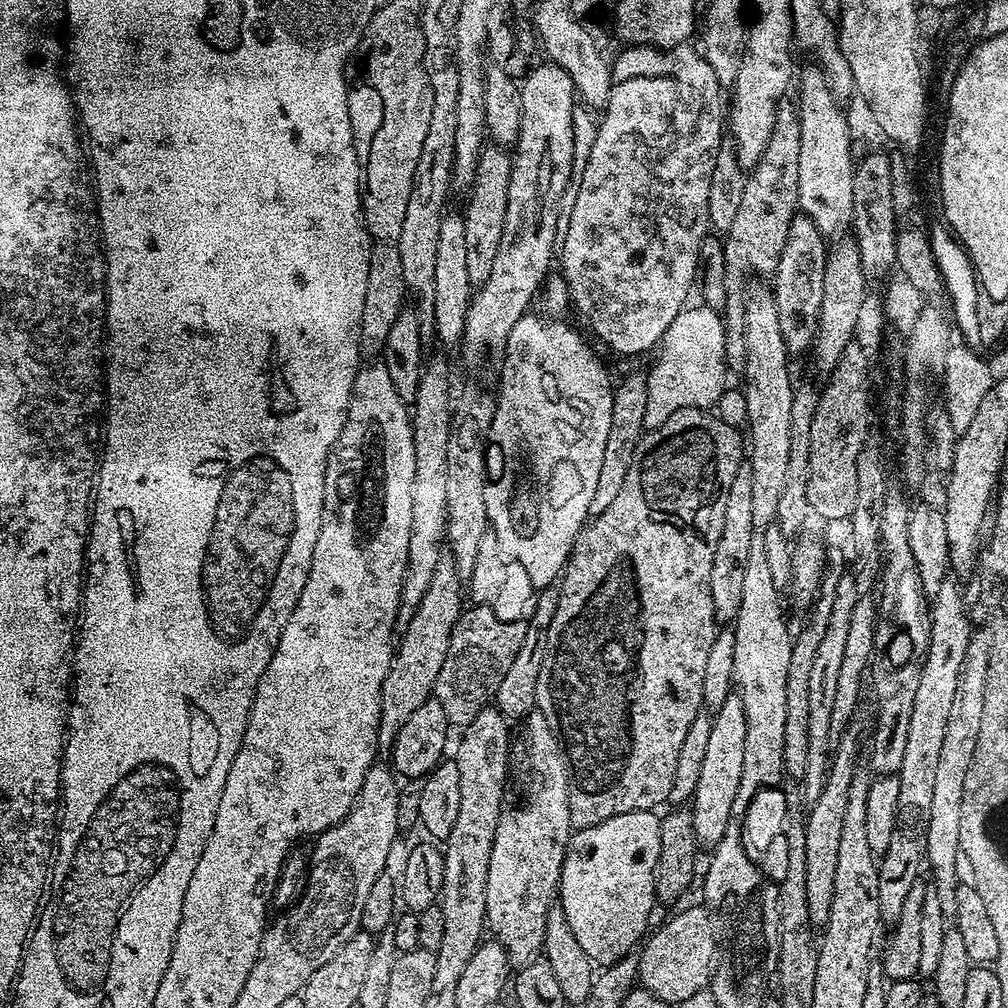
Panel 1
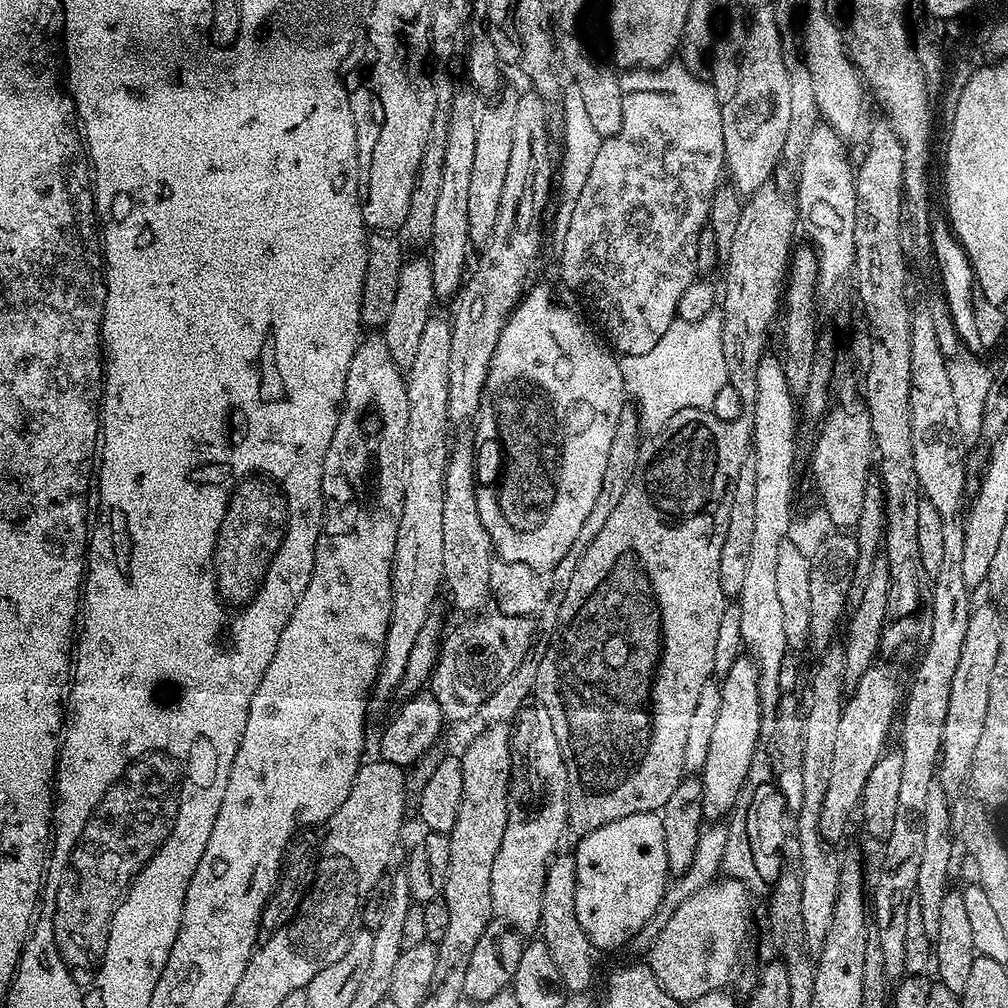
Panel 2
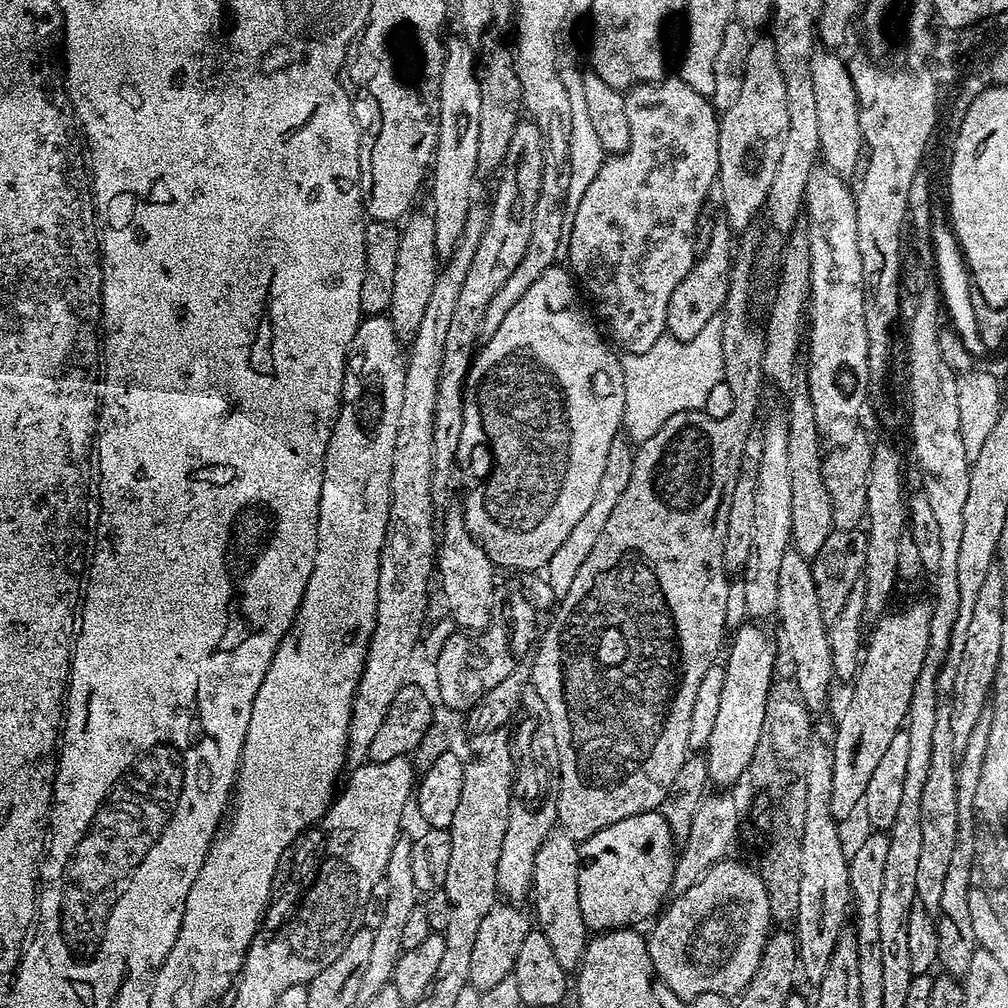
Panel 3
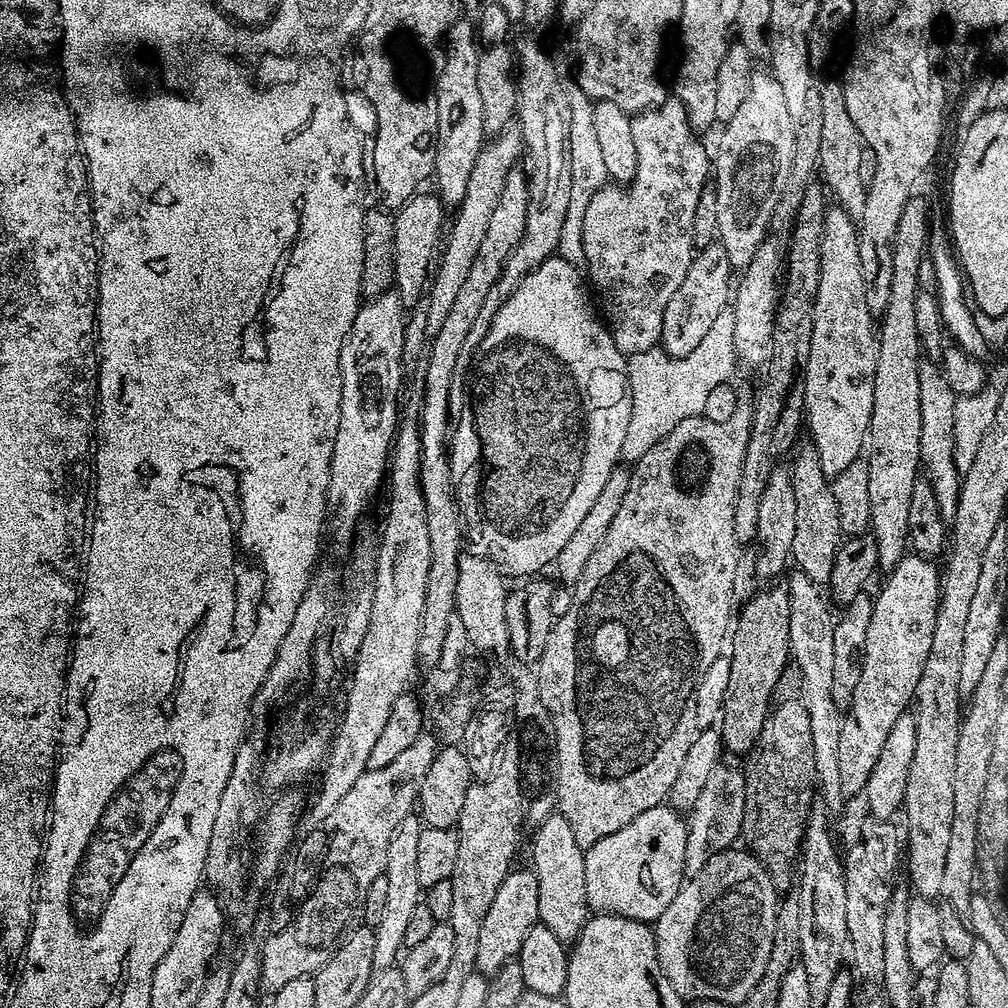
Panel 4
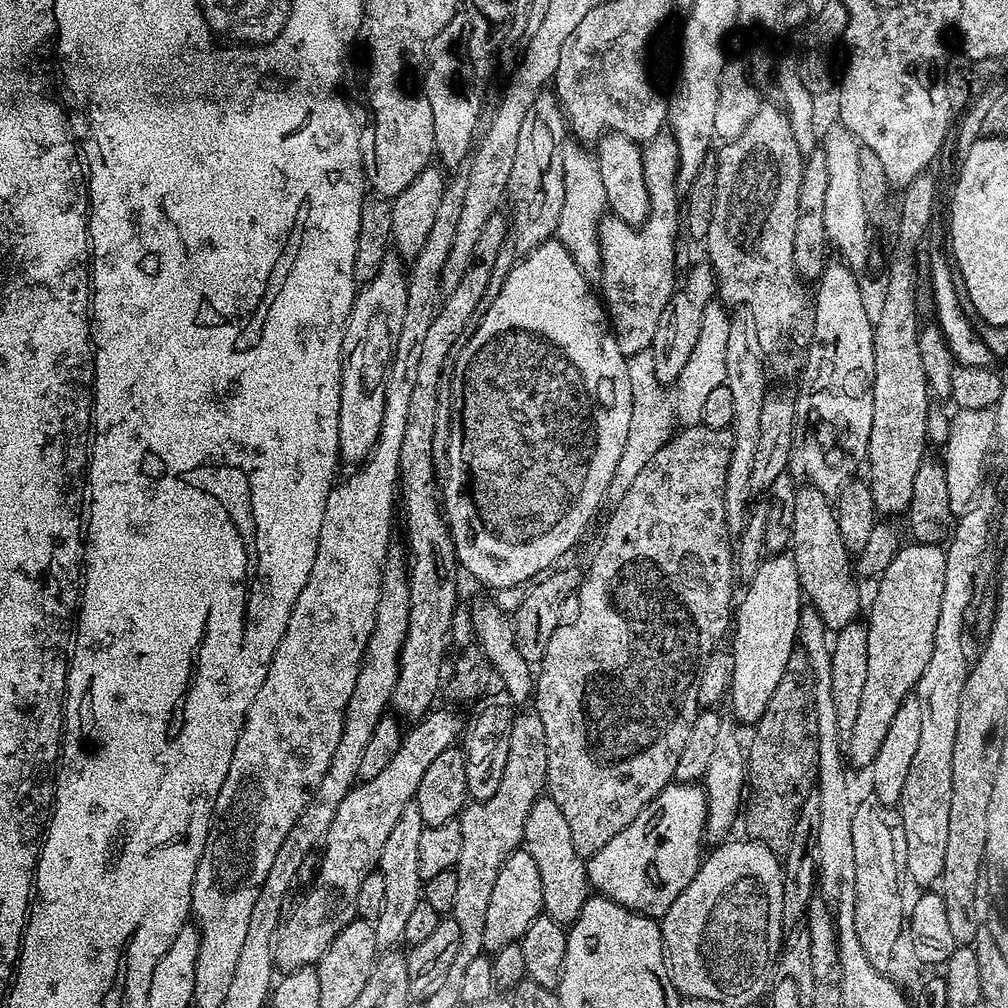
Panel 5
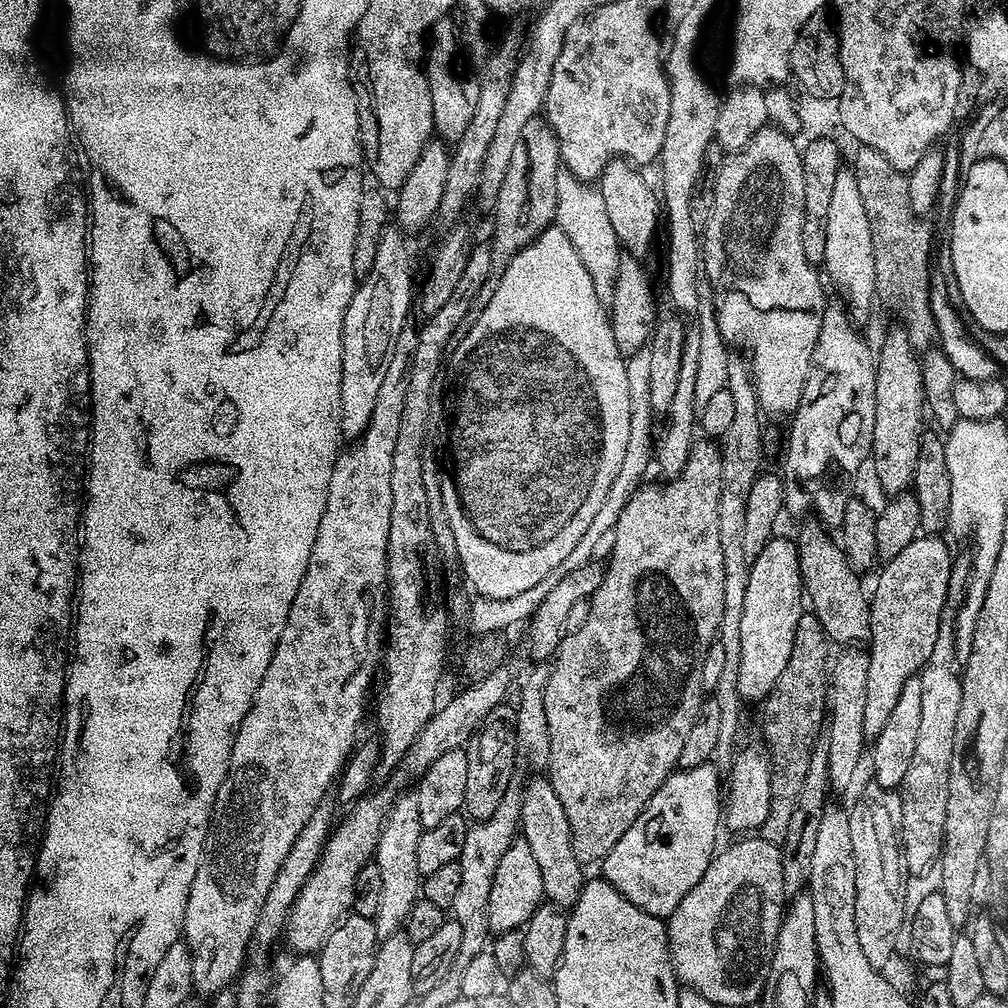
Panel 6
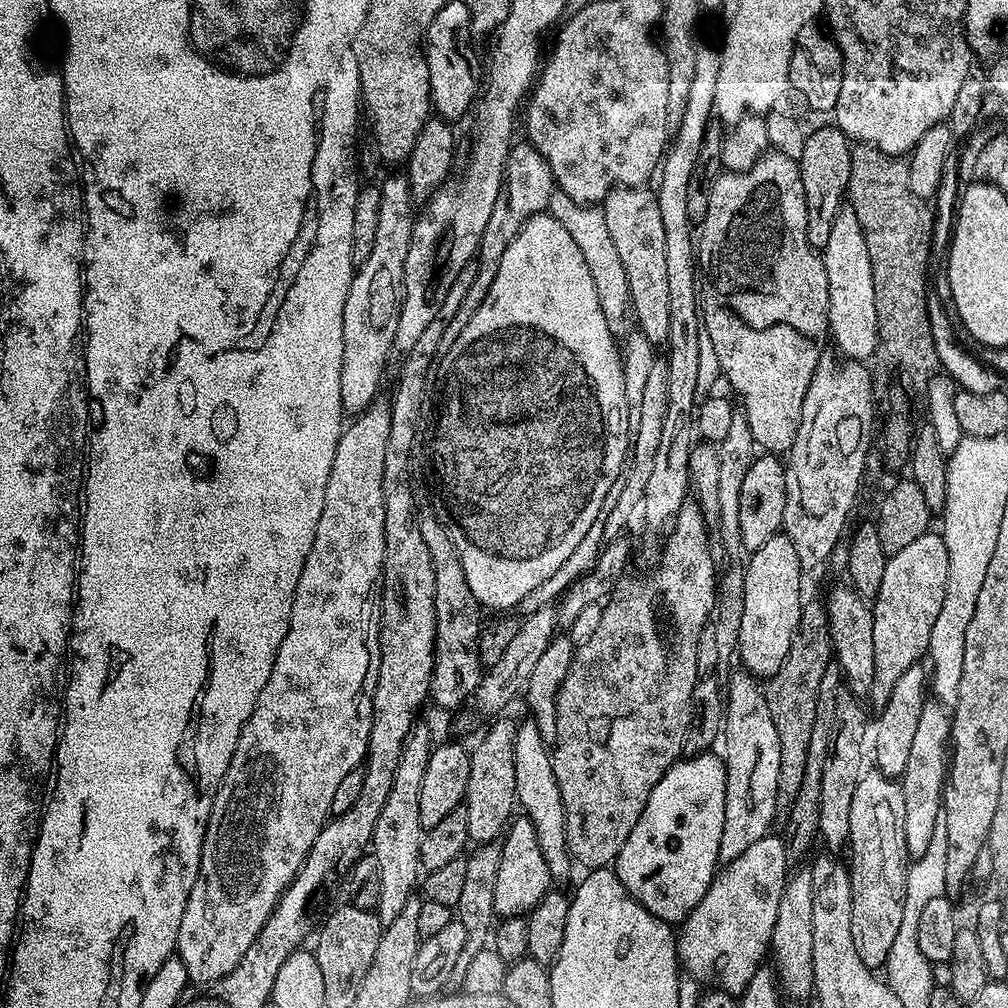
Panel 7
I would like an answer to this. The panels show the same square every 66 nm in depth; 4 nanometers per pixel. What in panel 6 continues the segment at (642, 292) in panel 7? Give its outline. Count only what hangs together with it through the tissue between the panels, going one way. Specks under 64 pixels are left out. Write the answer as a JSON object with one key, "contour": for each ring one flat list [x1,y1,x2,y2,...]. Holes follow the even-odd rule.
{"contour":[[617,158,610,161,600,175,598,187,602,202,606,202,606,214,610,217,610,226,620,240,620,247,629,257,644,258,656,240,656,227,662,224,662,204,655,187,648,185,637,165]]}

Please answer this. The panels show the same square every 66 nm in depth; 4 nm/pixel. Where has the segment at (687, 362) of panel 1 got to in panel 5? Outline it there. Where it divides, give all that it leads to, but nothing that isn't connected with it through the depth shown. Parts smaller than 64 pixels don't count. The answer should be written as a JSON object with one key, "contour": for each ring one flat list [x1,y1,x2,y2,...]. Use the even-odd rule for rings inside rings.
{"contour":[[713,300,708,304,694,353,690,354,690,361,683,367,682,374,673,385,665,386,656,375,651,351,627,357,632,395,630,430,626,434,626,446,622,446,622,458,618,458,616,473,608,487,609,501,615,502,624,497,634,478,638,478,638,473,646,467,646,462,650,462,650,458,654,458,654,454,662,450,665,442,672,439,678,424,681,427,692,427,700,423,707,396,714,390,714,386,725,383,726,347,731,321,730,314,726,311,727,307,721,301]]}

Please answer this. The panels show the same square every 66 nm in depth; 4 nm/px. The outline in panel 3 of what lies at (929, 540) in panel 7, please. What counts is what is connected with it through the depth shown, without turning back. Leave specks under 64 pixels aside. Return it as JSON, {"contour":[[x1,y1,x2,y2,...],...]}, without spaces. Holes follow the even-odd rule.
{"contour":[[927,603,908,604,905,608,889,611,881,620,876,621,866,640,863,649,862,663,859,672,851,685,852,697,836,724,836,737,830,740,832,749,832,773,834,774,834,791,830,793,830,810,837,822,850,814,850,810,863,801,866,786,874,774,882,754,890,746,896,732,905,727,910,710,910,698,914,694,914,682,918,682,918,674,922,674,922,666,926,662,926,650,930,642,930,620,932,609]]}

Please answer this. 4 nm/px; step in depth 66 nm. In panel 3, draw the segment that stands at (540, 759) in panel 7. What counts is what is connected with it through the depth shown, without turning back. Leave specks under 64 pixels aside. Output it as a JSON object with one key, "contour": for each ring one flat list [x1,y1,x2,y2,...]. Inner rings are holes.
{"contour":[[563,830,553,831,538,850,534,860,530,901,536,907,534,920,538,931,546,934,562,970,572,974,579,969,588,948,590,929,582,918,578,906,578,870,580,869,580,844,571,840]]}

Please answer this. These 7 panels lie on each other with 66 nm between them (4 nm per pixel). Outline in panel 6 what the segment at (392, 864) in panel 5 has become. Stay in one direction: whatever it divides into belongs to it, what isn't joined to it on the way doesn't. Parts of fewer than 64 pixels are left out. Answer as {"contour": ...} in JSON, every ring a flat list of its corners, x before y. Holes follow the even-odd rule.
{"contour":[[412,810,393,811,384,823,374,857,374,863,382,874,382,886,384,887,384,900,378,902,378,914,374,917,377,941,390,938,407,925,412,901,417,899,418,885,422,880,418,870,418,838,421,831,420,822,416,818,415,811]]}

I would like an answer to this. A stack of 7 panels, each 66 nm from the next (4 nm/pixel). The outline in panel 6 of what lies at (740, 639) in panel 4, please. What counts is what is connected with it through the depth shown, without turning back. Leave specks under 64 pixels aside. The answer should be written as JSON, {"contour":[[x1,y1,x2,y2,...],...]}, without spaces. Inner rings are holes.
{"contour":[[777,535,750,565,742,613,738,694,744,702,763,702,767,700,770,690,774,690,778,674,786,670,786,662,790,662,790,650,794,650,794,630,798,630,798,618,802,615,800,550,797,541]]}

